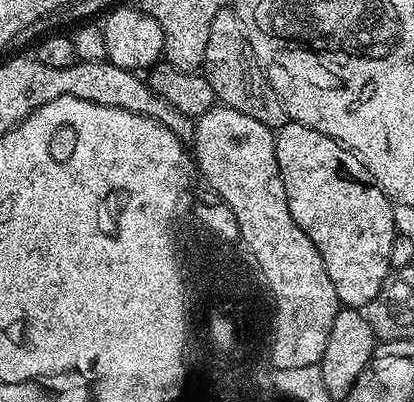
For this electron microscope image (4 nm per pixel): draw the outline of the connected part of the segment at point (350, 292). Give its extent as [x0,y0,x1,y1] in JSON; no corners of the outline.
[275,122,398,310]

